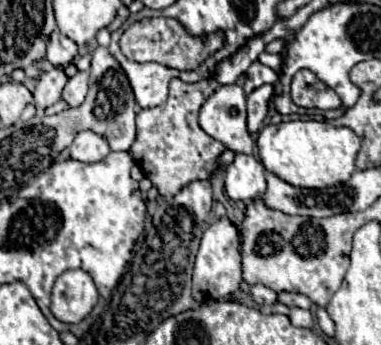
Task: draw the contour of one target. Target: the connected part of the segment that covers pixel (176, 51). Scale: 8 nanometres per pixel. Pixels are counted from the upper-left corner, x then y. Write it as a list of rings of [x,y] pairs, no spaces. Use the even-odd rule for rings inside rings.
[[[144,18],[132,24],[132,44],[126,48],[128,60],[154,60],[162,66],[184,70],[184,68],[198,68],[210,52],[216,54],[226,42],[224,32],[212,32],[208,36],[192,36],[186,28],[174,18]]]

